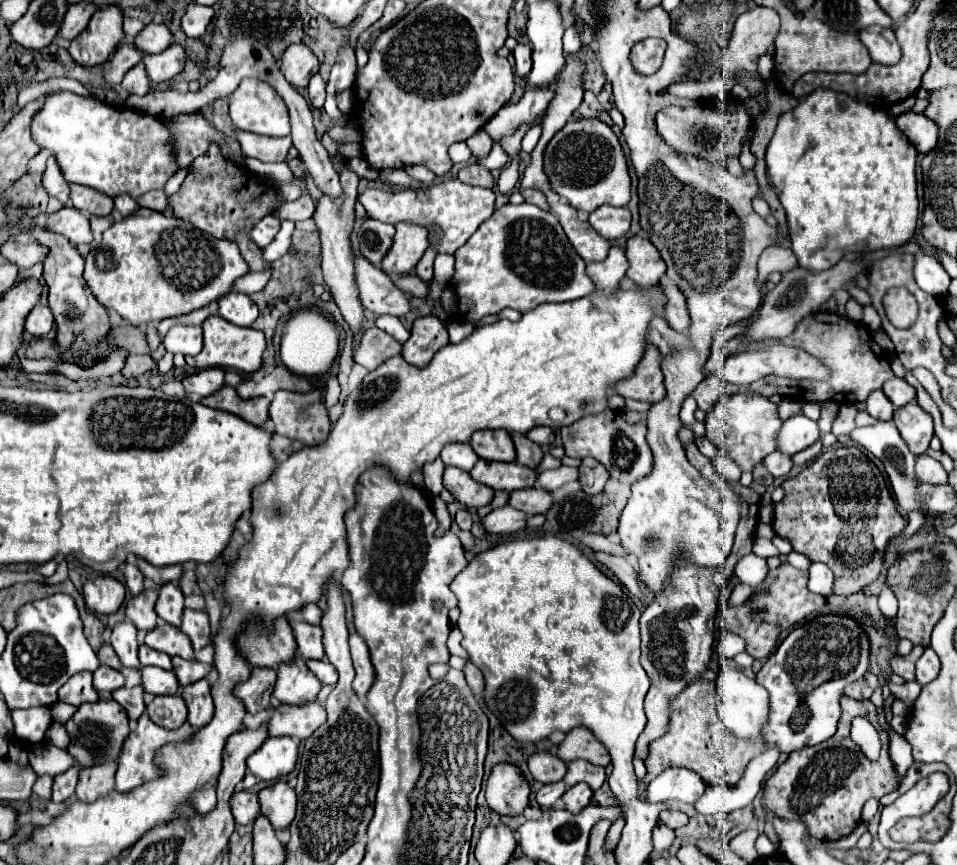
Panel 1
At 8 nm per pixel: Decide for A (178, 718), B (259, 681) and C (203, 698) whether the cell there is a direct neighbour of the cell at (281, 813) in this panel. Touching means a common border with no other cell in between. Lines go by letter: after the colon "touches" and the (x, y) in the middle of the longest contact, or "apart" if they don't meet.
A: apart
B: apart
C: apart

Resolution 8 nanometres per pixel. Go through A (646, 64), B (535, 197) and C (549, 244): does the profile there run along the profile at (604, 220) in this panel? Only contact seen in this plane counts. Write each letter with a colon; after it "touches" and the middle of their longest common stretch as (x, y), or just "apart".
A: apart
B: apart
C: apart

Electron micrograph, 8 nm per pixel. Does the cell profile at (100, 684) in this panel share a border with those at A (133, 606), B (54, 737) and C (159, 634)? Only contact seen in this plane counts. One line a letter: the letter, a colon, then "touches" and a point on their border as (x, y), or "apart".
A: apart
B: apart
C: apart

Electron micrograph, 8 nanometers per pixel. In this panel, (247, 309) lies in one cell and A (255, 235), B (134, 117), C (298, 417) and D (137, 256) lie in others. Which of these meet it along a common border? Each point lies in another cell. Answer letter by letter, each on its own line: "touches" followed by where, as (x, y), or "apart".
A: apart
B: apart
C: apart
D: touches (225, 295)

